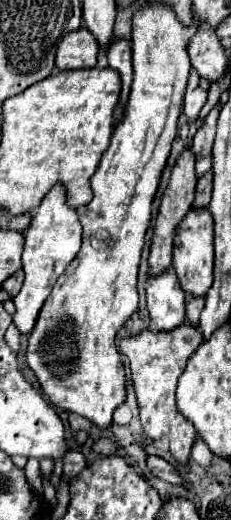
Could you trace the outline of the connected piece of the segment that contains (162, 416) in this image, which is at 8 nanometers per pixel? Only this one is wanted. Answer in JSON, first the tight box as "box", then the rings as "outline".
{"box":[119,319,203,463],"outline":[[[185,319],[181,327],[175,327],[173,331],[153,331],[143,329],[135,337],[123,339],[119,343],[121,353],[129,359],[131,367],[131,381],[135,385],[139,409],[141,409],[141,425],[147,437],[153,441],[161,439],[163,435],[169,439],[169,451],[179,463],[187,463],[193,441],[197,437],[195,427],[177,411],[175,403],[175,387],[179,375],[185,371],[185,365],[189,357],[195,353],[195,349],[203,343],[201,333],[197,327]]]}

